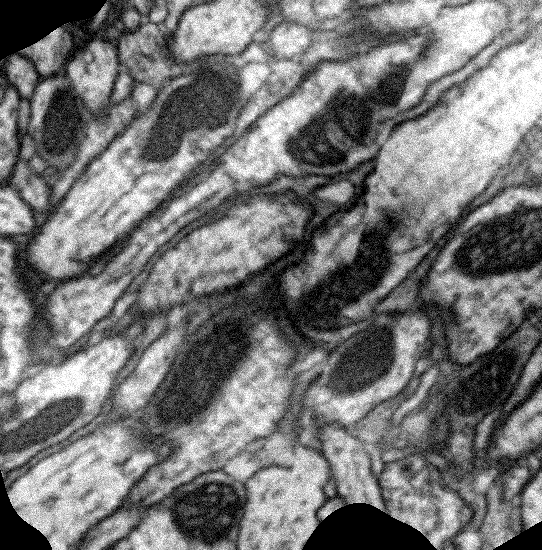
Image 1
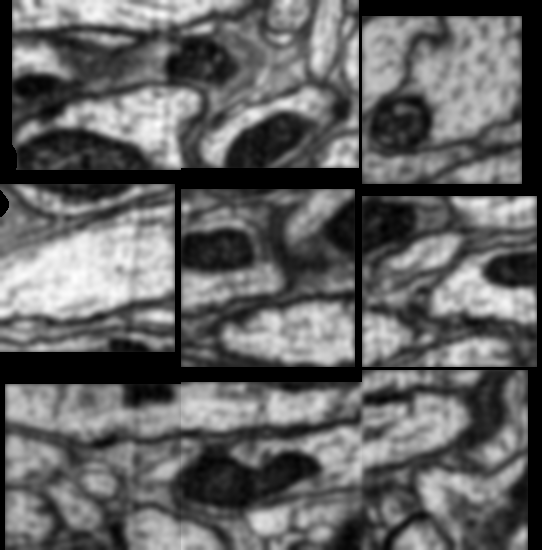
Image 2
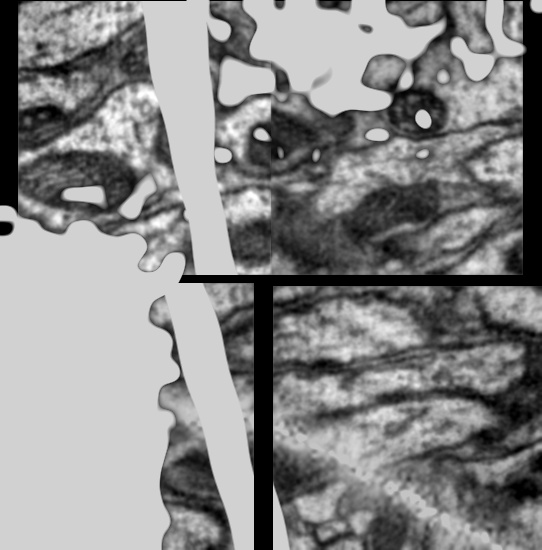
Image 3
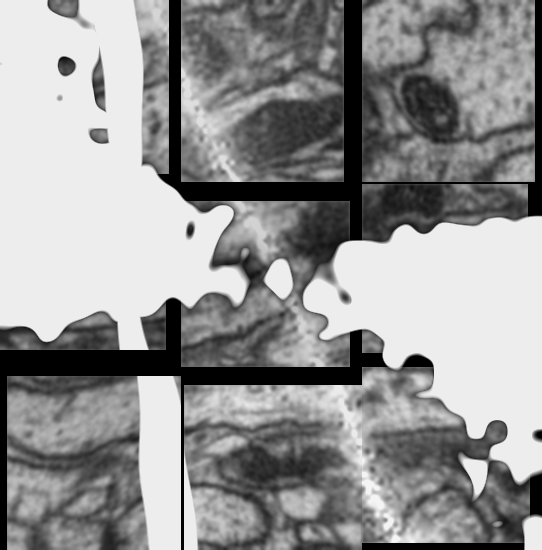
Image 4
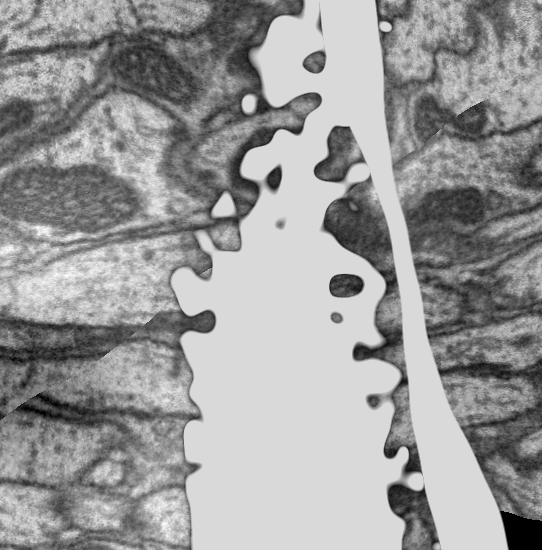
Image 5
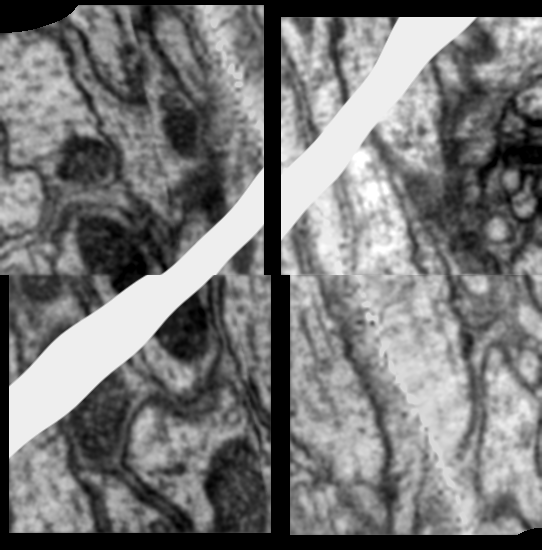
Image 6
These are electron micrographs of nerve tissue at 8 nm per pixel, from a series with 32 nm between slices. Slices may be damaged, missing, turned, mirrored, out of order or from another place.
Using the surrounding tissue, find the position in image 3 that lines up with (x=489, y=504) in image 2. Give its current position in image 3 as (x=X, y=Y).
(x=497, y=486)

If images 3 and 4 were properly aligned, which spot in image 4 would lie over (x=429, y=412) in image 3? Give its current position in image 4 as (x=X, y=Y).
(x=402, y=386)

